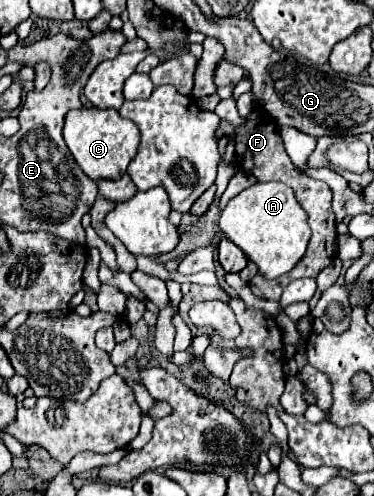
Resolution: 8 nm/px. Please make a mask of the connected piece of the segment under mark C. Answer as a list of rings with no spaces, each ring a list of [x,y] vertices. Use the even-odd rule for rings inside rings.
[[[81,107],[69,111],[65,115],[63,127],[65,143],[75,157],[81,171],[93,181],[99,179],[119,179],[129,161],[135,157],[139,147],[139,131],[137,125],[119,115],[117,109],[97,109],[97,107]]]

